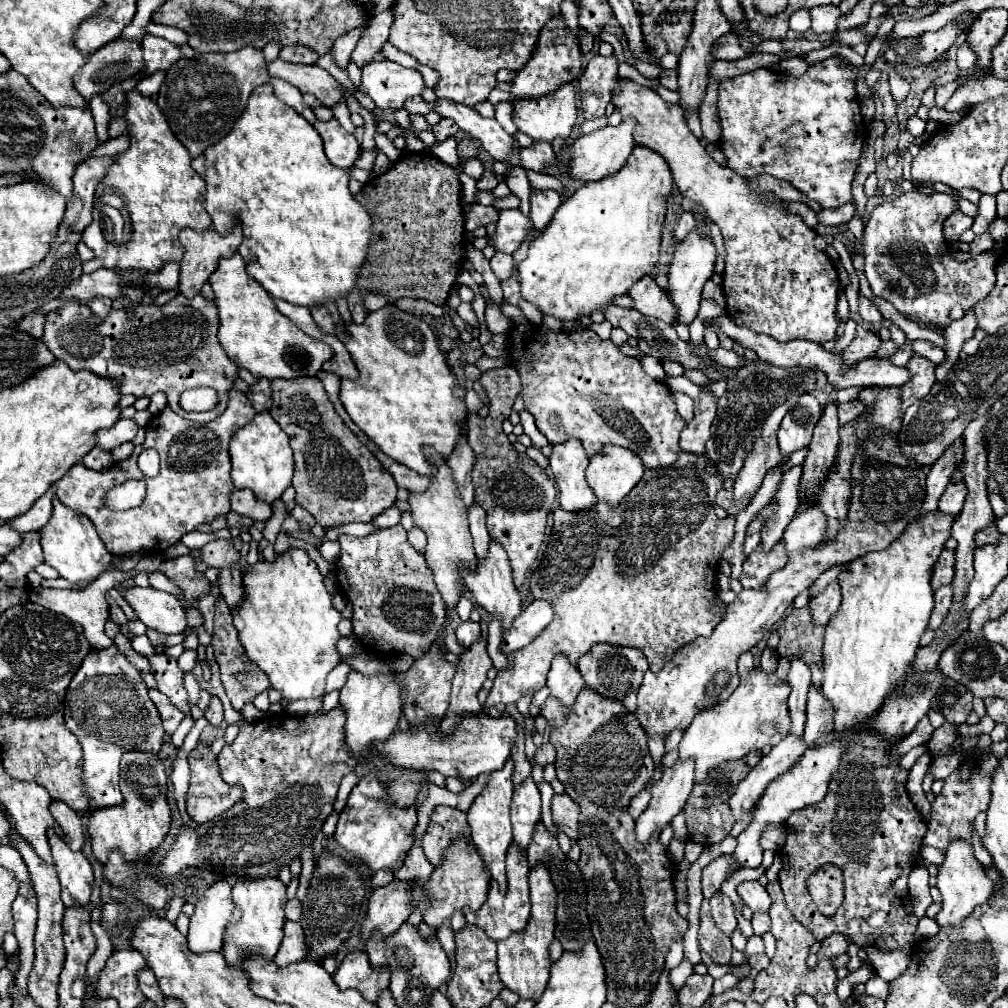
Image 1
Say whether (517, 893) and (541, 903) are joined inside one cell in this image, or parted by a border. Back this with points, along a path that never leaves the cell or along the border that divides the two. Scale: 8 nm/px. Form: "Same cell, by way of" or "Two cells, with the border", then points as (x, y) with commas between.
Two cells, with the border (497, 942), (507, 939), (509, 936), (514, 935), (515, 932), (523, 931), (530, 920), (529, 874), (531, 870)

